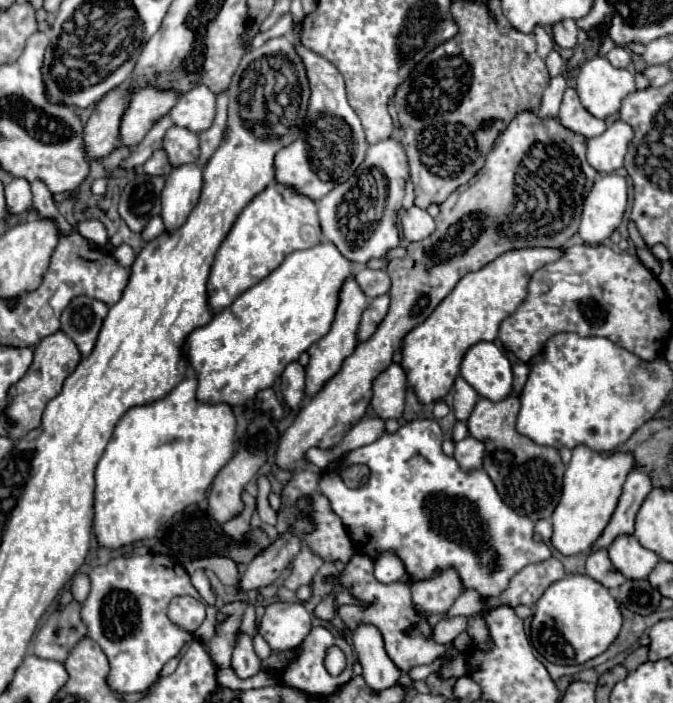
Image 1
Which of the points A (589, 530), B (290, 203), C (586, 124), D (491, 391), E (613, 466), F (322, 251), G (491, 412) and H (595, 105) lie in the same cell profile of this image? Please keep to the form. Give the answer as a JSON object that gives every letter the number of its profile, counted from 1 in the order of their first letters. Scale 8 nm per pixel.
{"A":1,"B":2,"C":3,"D":4,"E":1,"F":5,"G":6,"H":7}

